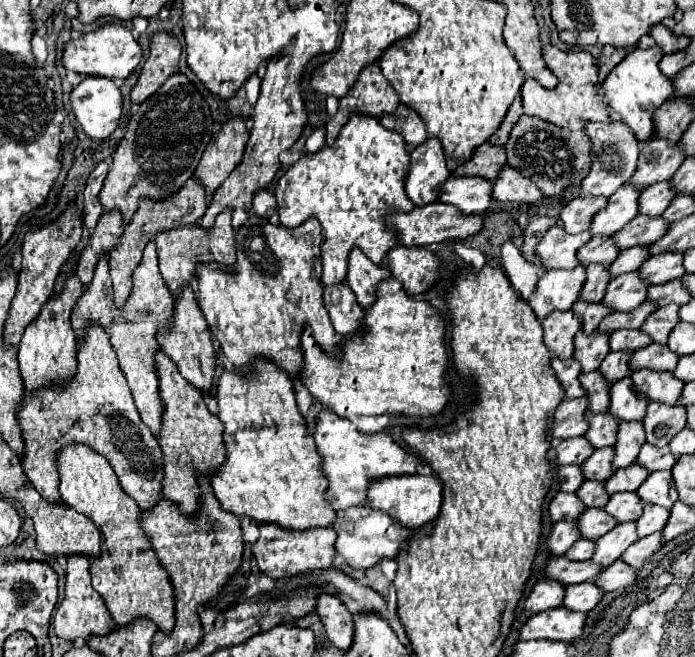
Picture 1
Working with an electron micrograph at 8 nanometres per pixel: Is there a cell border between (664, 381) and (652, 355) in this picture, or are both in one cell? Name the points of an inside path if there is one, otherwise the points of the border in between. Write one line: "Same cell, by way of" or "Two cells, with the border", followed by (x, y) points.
Two cells, with the border (630, 373), (644, 369), (651, 369), (659, 372), (673, 372)

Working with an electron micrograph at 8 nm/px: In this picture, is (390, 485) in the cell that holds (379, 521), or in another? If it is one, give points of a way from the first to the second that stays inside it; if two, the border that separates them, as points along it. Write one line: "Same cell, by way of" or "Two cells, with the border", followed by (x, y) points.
Two cells, with the border (364, 505), (370, 506), (373, 510), (382, 510), (385, 514), (393, 517), (399, 524), (413, 530)

